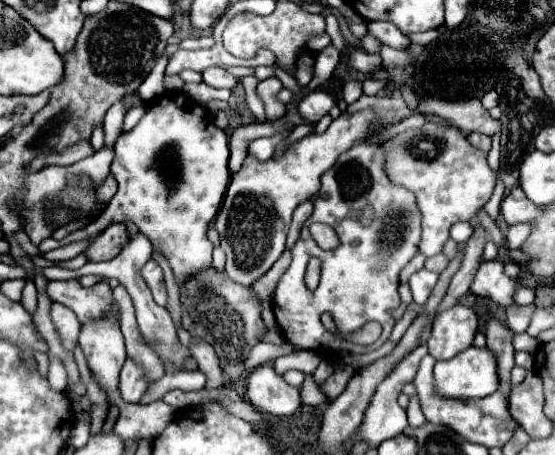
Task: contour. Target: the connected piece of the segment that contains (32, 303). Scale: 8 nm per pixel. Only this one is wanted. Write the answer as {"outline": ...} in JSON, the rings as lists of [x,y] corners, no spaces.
{"outline":[[[27,280],[25,288],[23,288],[23,298],[21,298],[21,304],[27,312],[35,312],[37,310],[37,290],[35,290],[35,284],[33,280]]]}

